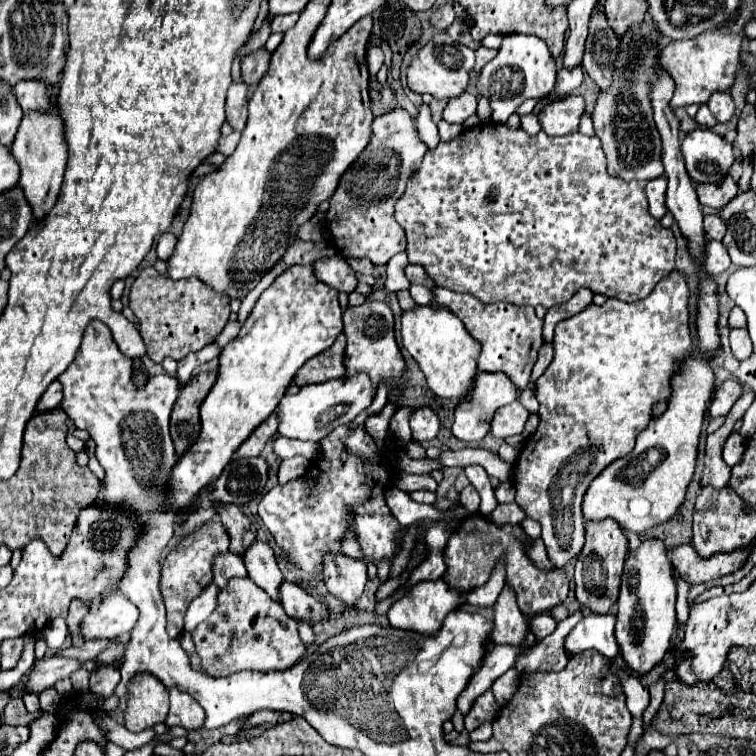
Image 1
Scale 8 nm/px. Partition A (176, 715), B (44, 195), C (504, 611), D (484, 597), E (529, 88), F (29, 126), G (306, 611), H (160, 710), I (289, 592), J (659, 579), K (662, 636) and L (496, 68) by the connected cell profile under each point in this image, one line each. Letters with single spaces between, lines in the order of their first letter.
A
B F
C
D
E L
G I
H
J K

